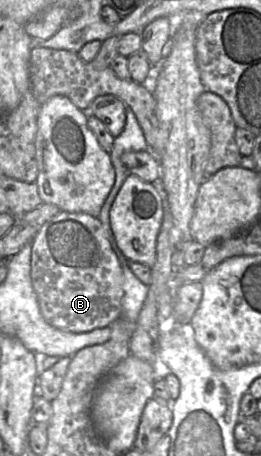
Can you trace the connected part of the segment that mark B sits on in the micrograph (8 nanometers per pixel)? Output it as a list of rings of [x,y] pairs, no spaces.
[[[60,211],[38,229],[32,241],[31,280],[42,315],[49,324],[60,330],[90,332],[108,327],[122,316],[124,276],[121,264],[101,222],[90,214]]]

